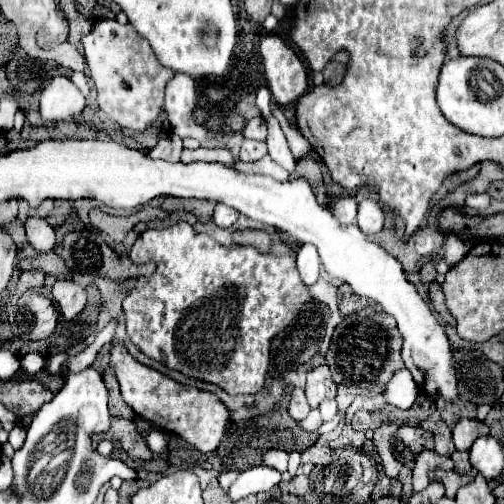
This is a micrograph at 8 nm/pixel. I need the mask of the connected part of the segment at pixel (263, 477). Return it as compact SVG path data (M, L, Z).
M259 465L259 467L251 467L247 471L239 471L237 479L233 481L233 485L229 487L229 497L233 501L239 501L247 495L257 495L261 491L269 491L273 489L275 485L279 485L281 481L281 473L271 469L271 467L265 467L265 465Z

